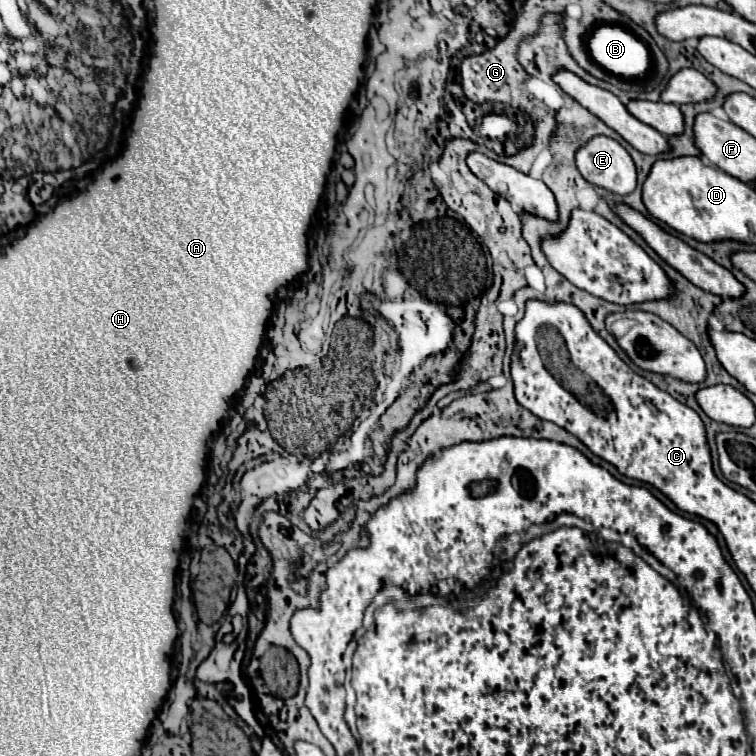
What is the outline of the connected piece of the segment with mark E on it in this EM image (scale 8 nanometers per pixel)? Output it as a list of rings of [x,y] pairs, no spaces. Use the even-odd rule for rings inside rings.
[[[596,136],[576,154],[578,172],[594,186],[626,196],[636,188],[632,156],[612,138]]]

